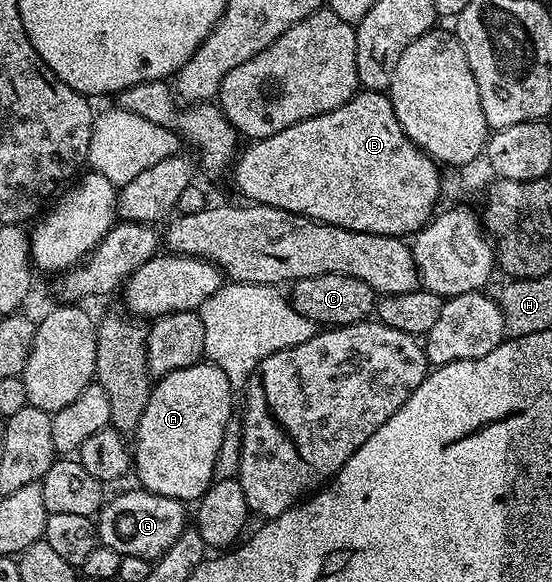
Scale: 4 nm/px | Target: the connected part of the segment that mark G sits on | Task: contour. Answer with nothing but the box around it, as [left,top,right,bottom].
[98,486,186,562]

